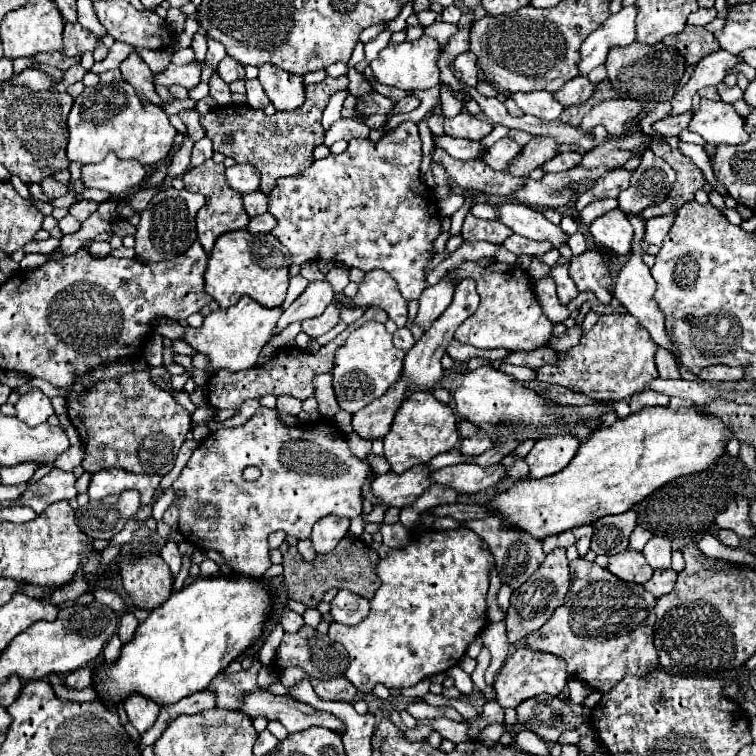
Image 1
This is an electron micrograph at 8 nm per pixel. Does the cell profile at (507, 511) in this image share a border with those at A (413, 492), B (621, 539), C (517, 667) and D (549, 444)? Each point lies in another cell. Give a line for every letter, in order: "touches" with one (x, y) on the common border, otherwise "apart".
A: apart
B: touches (611, 514)
C: apart
D: touches (560, 469)

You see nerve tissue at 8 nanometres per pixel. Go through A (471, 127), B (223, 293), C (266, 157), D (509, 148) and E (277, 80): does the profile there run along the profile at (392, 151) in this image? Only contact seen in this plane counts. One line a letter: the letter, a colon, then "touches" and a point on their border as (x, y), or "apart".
A: apart
B: touches (282, 246)
C: touches (290, 176)
D: apart
E: apart

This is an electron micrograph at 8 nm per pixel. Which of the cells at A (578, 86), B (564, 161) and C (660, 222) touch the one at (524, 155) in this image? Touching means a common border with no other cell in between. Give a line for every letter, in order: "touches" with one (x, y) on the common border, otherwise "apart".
A: apart
B: touches (549, 159)
C: apart

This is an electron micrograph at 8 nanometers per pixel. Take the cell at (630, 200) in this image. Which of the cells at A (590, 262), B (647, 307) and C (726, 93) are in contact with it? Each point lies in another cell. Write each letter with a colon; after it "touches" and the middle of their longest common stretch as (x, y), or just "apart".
A: apart
B: touches (632, 213)
C: apart

